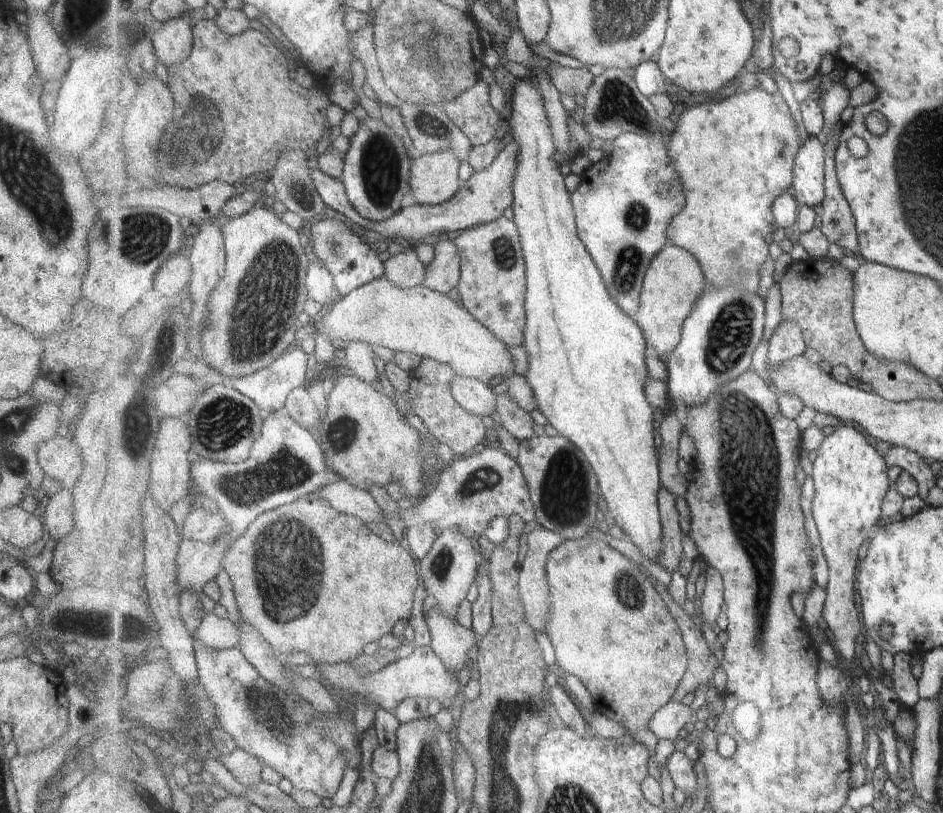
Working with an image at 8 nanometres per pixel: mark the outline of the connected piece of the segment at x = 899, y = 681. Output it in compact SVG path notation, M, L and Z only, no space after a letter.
M898 652L893 655L893 674L890 681L894 696L898 698L900 704L906 709L910 709L918 702L917 680L910 672L910 655L906 652Z

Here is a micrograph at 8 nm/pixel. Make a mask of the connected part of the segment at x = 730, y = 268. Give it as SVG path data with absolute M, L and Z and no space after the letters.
M762 87L753 88L751 92L745 91L745 94L736 93L721 100L721 102L699 104L689 108L680 116L679 124L673 132L672 140L669 143L669 156L677 162L677 172L681 174L681 180L685 184L686 206L685 210L681 214L677 214L677 217L674 217L671 224L669 224L668 239L675 246L691 252L697 258L709 286L725 288L729 284L729 280L731 280L737 282L747 292L757 294L760 285L759 280L761 281L761 274L759 274L761 272L761 264L769 258L769 244L773 242L775 230L780 228L780 226L777 226L773 215L773 202L778 197L783 196L783 194L789 193L794 184L795 160L802 147L801 145L799 147L799 145L799 132L797 132L797 124L793 120L791 108L787 106L787 102L785 102L779 92L777 94L769 94Z

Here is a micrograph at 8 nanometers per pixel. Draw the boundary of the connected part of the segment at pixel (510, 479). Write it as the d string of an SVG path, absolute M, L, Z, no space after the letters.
M484 448L480 453L458 458L441 472L437 487L428 493L411 510L401 509L403 526L432 525L441 531L458 527L477 536L484 534L489 522L497 516L518 515L525 523L536 519L535 506L528 488L529 482L515 458L501 448Z

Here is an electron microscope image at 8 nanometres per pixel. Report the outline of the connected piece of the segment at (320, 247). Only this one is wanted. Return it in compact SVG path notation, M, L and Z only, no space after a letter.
M325 220L317 226L309 226L306 232L313 230L313 238L315 238L315 250L333 278L338 290L338 297L345 297L352 294L353 290L361 288L373 280L385 277L384 262L381 262L377 254L369 248L369 243L357 232L357 228L345 220Z

